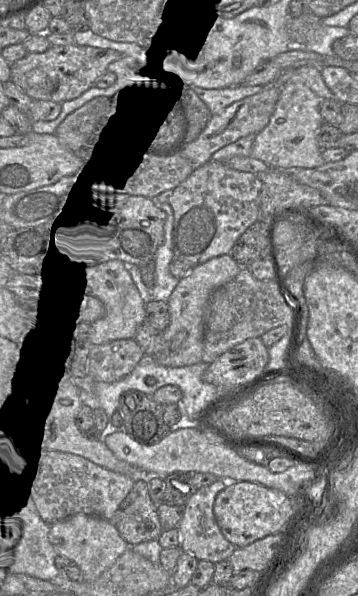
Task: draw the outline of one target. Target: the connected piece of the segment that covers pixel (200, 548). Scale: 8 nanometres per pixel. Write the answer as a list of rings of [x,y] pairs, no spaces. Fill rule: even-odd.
[[[218,479],[211,485],[197,490],[183,507],[183,517],[178,526],[180,547],[183,552],[192,554],[198,561],[206,560],[219,563],[228,560],[237,548],[222,534],[213,511],[216,496],[224,488],[222,480]]]

